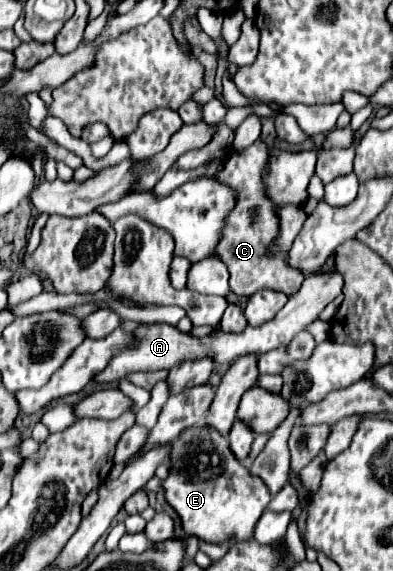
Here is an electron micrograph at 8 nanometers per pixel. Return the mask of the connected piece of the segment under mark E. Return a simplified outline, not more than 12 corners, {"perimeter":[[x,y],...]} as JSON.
{"perimeter":[[211,426],[171,442],[185,534],[253,538],[271,494]]}

